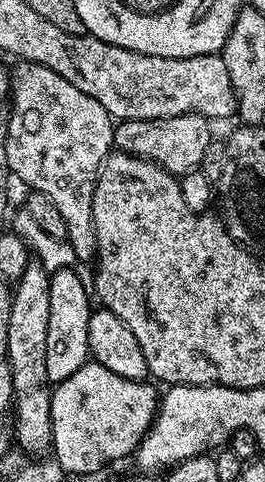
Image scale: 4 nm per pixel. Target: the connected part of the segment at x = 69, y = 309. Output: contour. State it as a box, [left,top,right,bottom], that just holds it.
[44,269,92,384]

